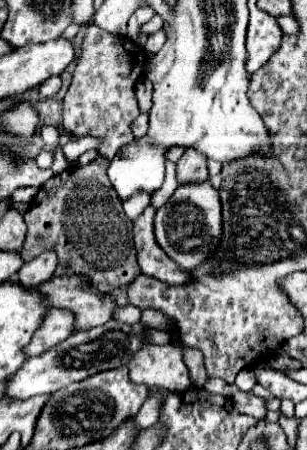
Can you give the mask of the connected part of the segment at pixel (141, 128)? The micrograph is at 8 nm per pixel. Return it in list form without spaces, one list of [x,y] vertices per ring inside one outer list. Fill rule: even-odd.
[[[140,113],[132,122],[131,129],[136,138],[143,137],[148,130],[149,113]]]

